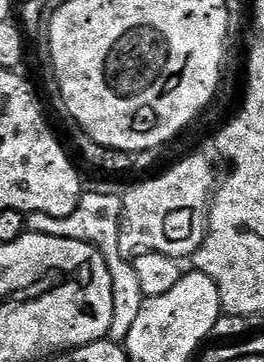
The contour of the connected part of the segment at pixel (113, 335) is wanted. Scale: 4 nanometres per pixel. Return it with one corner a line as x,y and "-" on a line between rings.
84,192
77,203
77,209
64,217
29,213
25,217
25,225
30,232
41,235
53,235
65,239
77,239
101,251
105,263
109,267
109,275
113,279
113,323
109,334
110,340
124,342
129,333
129,327
137,319
137,311
144,303
143,292
137,280
134,264
119,250
119,224
123,210
122,196
115,193

